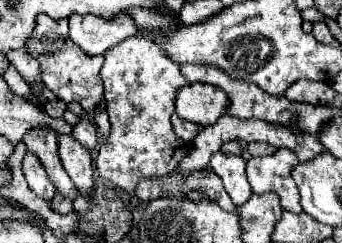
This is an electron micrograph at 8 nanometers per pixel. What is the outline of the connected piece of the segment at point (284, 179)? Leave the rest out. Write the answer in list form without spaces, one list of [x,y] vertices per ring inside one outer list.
[[[279,148],[275,154],[252,157],[247,162],[247,178],[253,192],[275,192],[281,198],[281,206],[291,212],[301,212],[299,192],[291,170],[297,164],[297,156],[289,148]]]

